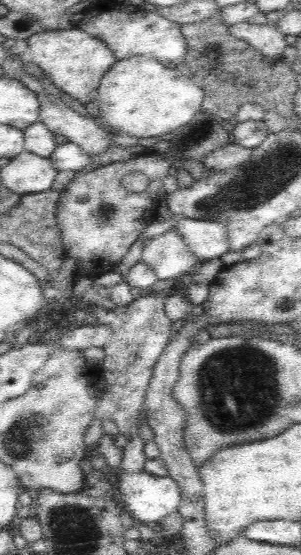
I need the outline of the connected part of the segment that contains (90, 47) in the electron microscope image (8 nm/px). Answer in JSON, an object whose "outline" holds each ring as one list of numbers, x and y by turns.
{"outline":[[76,29,46,30,37,32,28,38,27,46,31,50,33,60,42,69,43,75,52,79,52,82,62,92,70,94,82,104,97,98,97,88,102,76,108,68,116,62,114,53,106,43,90,34]]}

